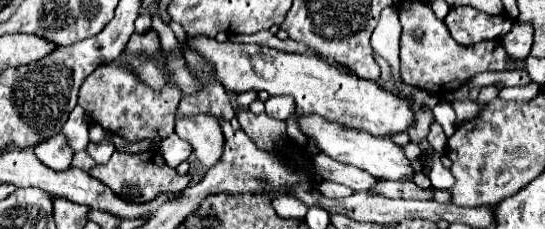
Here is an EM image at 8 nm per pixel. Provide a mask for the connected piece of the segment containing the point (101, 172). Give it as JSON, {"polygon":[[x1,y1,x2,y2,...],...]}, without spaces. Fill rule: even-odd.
{"polygon":[[148,150,148,152,142,152,142,154,114,152,112,158,106,164,94,166,90,170,90,176,102,180,108,188,118,192,118,196,126,196,126,200,140,202,140,204,146,202,146,200,152,200,160,192,182,192,190,182,190,174,178,176,176,170,170,168,162,160,162,154,158,150]]}

